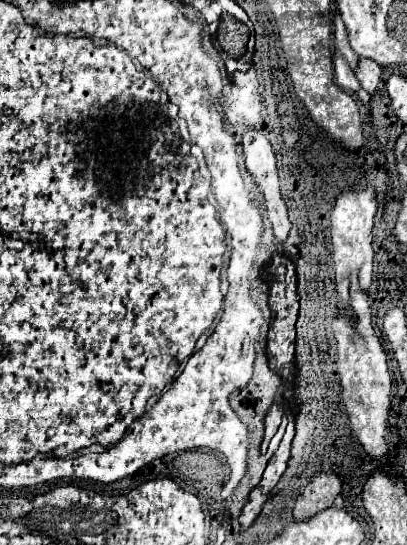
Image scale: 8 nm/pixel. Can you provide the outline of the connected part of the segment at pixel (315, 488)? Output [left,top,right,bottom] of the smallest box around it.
[294,473,342,521]

